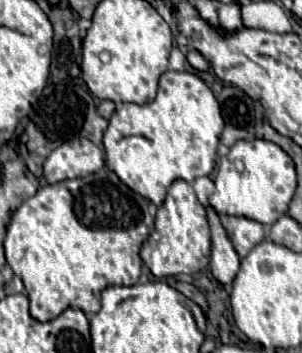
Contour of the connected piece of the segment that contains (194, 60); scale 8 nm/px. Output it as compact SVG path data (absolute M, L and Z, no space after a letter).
M189 48L189 52L187 52L187 60L189 60L189 64L195 68L195 70L207 70L209 68L209 62L205 60L205 56L201 56L201 52L197 52L197 50L193 50L193 48Z

